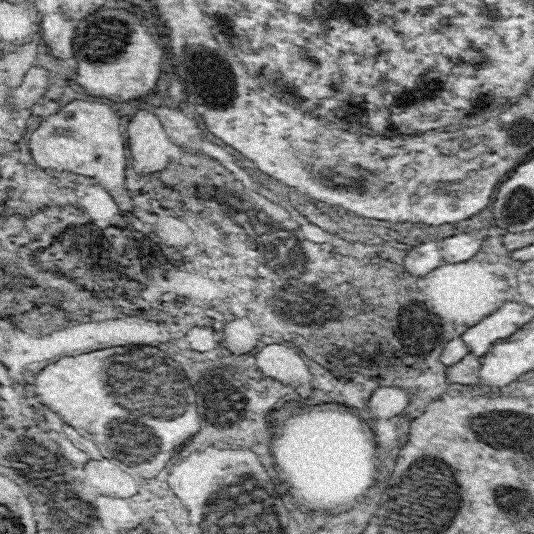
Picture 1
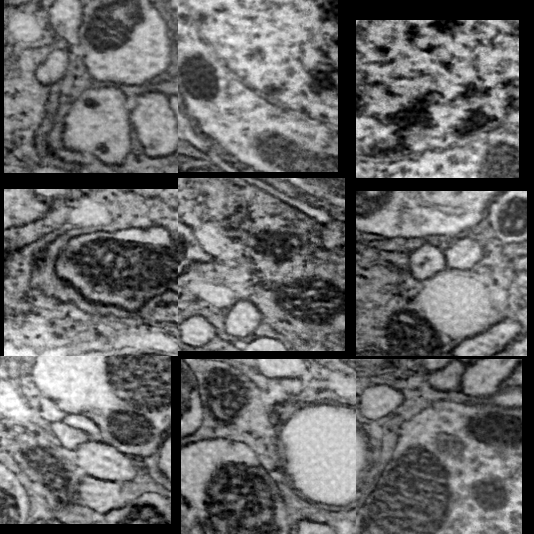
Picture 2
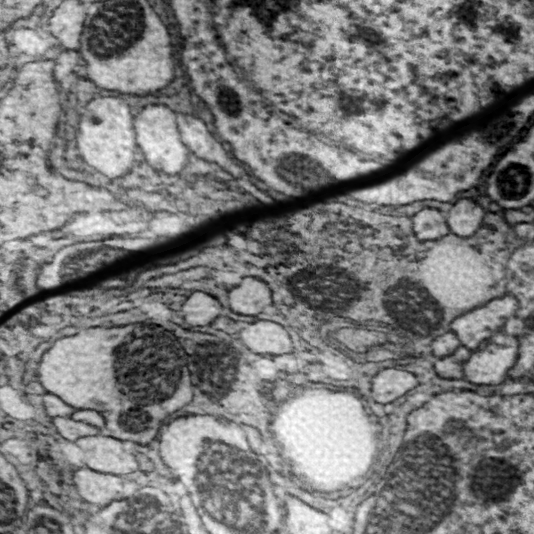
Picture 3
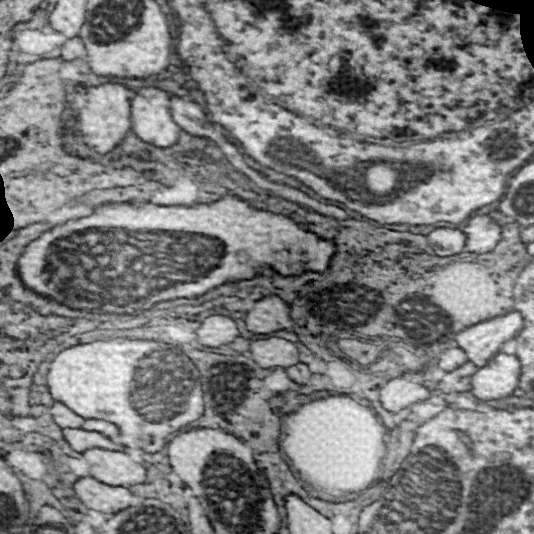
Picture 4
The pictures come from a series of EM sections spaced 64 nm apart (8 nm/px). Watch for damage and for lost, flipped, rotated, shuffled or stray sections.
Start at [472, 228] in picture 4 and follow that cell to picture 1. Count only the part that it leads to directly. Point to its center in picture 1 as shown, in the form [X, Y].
[458, 249]

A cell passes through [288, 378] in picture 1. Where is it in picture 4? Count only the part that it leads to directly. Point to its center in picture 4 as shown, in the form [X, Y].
[279, 353]

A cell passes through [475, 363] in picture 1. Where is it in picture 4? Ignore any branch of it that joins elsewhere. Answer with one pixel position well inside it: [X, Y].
[456, 382]

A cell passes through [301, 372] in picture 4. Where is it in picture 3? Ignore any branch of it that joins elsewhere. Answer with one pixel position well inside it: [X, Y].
[286, 363]

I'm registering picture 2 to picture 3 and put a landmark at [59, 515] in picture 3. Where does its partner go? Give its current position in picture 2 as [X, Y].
[58, 519]

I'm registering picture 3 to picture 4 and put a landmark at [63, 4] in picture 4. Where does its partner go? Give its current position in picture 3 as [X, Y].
[65, 8]

